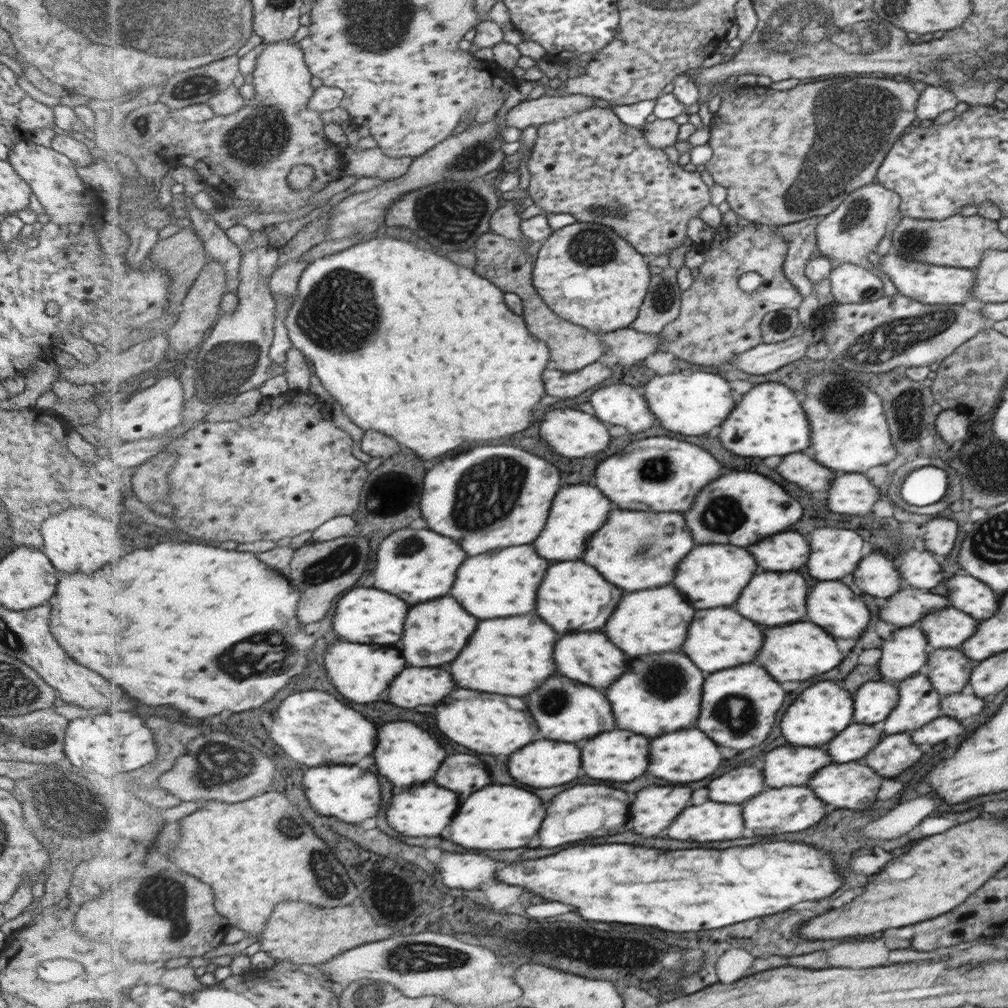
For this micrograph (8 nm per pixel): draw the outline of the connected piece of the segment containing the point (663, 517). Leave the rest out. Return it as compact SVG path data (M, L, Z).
M613 510L613 518L609 518L609 526L593 538L593 546L589 546L589 554L585 554L585 562L597 566L609 582L621 586L629 592L647 590L667 586L675 580L677 568L683 558L695 548L693 534L683 518L683 514L657 514L657 512L629 512L629 510Z

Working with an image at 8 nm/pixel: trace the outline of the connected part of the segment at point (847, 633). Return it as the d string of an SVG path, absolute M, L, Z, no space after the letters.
M817 582L813 586L813 594L809 594L809 620L817 626L825 626L825 630L829 630L835 638L857 638L869 622L869 610L845 584Z

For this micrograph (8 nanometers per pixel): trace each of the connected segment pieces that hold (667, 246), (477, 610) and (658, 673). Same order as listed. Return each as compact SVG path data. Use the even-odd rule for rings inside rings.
M606 105L576 112L569 118L538 128L538 137L526 168L530 173L527 189L532 200L545 212L571 214L576 222L593 222L616 230L643 255L667 255L672 258L675 248L687 240L689 220L701 214L711 204L709 186L697 171L687 172L681 165L671 164L665 150L649 146L644 131L619 120Z
M511 546L497 554L483 554L469 558L461 566L461 578L453 586L453 596L477 618L509 618L531 614L537 606L537 590L551 566L549 560L541 558L535 546Z
M653 654L643 656L629 664L629 670L619 678L619 682L613 684L613 690L607 690L609 700L613 702L613 710L617 714L617 724L623 730L631 730L635 734L643 734L649 738L659 738L663 734L671 734L677 730L691 728L699 714L701 714L701 698L703 698L703 682L705 674L699 670L689 656L685 654ZM673 674L675 674L675 700L673 700Z

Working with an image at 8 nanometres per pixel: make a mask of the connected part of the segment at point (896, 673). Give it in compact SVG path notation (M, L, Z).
M899 628L889 640L883 640L879 672L887 680L913 677L925 664L927 640L919 628Z

